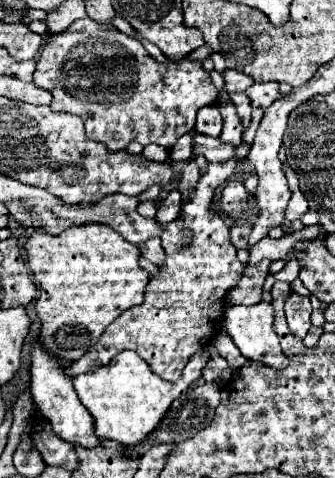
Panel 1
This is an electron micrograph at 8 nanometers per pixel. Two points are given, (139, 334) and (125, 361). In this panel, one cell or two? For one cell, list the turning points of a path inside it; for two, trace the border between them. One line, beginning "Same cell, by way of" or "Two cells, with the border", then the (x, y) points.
Two cells, with the border (99, 368), (108, 364), (112, 358), (116, 357), (116, 354), (124, 350), (133, 350), (138, 353), (142, 360), (145, 360), (150, 365), (152, 371)

